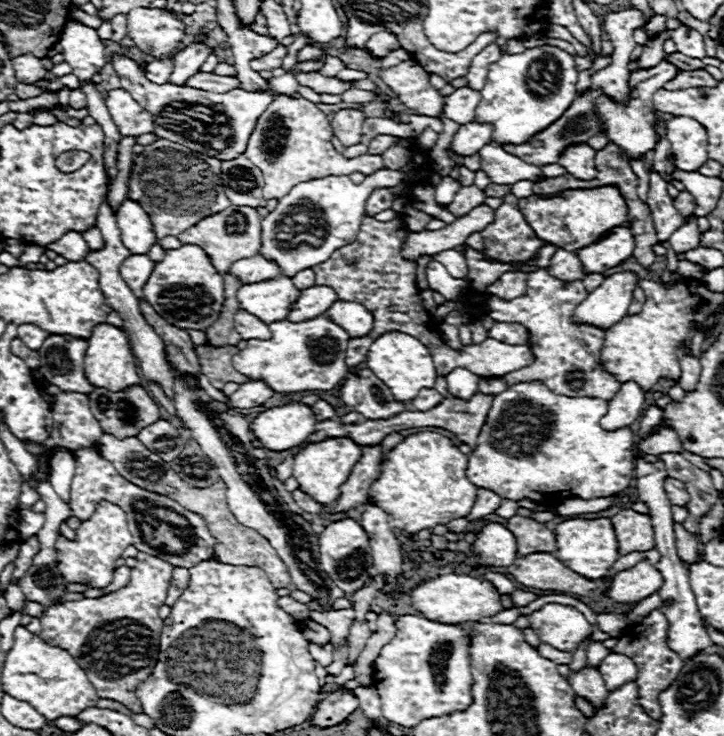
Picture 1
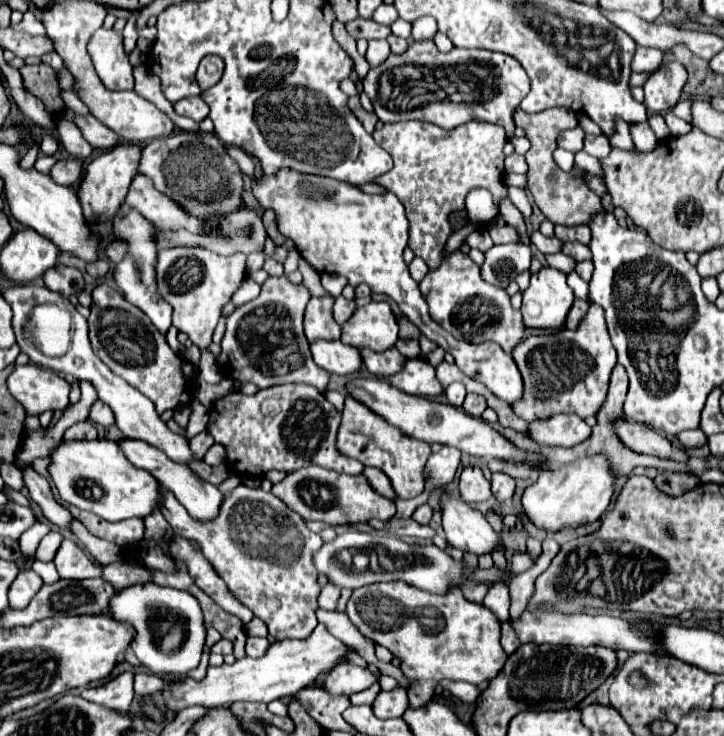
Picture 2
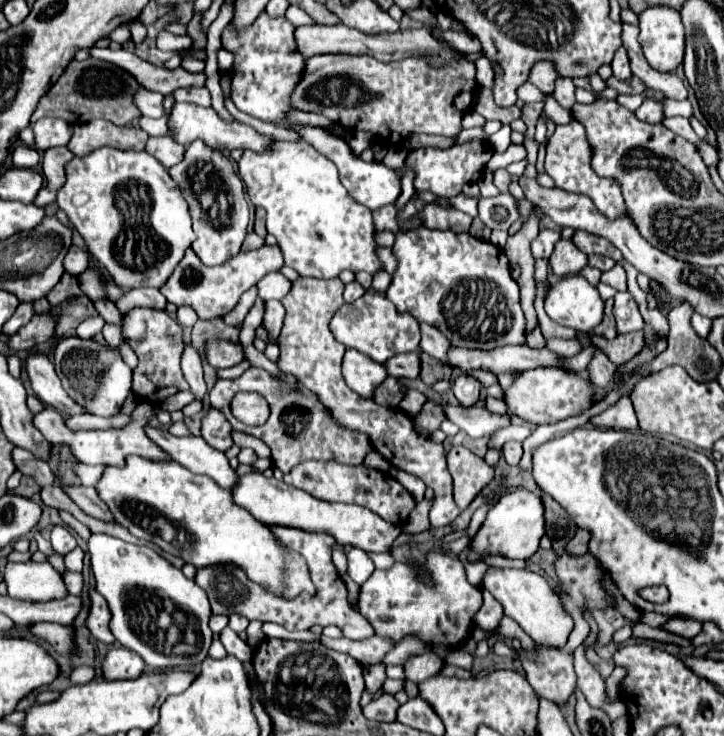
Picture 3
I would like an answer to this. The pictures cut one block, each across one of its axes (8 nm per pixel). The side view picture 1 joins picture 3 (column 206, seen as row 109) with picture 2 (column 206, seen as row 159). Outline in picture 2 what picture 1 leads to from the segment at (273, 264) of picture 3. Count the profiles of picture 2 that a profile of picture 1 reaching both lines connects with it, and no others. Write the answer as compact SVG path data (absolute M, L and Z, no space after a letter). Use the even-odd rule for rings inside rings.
M178 246L170 250L162 250L158 254L156 264L156 278L158 278L158 292L160 296L174 308L172 324L186 332L194 344L200 346L202 358L198 362L198 378L206 380L210 384L220 382L220 372L214 364L214 358L206 356L206 346L212 340L212 332L218 324L218 318L222 314L222 308L232 300L232 294L242 286L246 278L246 256L244 254L232 254L230 258L222 258L220 254L214 254L212 250L206 250L202 246Z

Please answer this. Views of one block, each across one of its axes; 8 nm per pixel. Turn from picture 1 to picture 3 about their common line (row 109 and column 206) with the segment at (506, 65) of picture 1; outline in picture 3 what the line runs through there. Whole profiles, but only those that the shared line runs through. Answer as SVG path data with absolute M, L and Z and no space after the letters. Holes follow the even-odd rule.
M130 456L126 460L124 468L108 466L102 480L98 482L96 490L98 490L98 496L112 510L116 522L120 526L128 528L128 532L132 536L152 542L172 556L180 556L186 564L192 564L196 568L206 568L206 566L214 566L214 564L236 564L238 568L242 568L246 572L246 576L252 582L258 582L264 590L270 590L272 594L286 598L286 600L296 598L302 592L308 592L312 596L316 594L316 586L312 584L310 570L308 570L308 564L302 558L302 554L284 546L272 534L270 526L266 526L264 522L258 522L248 510L238 506L234 502L230 490L220 488L214 480L210 480L206 476L192 474L190 470L186 470L182 464L178 464L174 460L172 462L150 462L140 456ZM156 514L164 520L162 526L170 528L170 532L164 532L164 534L160 532L160 528L156 524Z

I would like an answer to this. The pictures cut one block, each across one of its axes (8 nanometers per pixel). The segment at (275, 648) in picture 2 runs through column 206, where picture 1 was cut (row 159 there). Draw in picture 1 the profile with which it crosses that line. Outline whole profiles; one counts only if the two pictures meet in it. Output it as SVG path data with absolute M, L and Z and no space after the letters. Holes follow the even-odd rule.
M670 118L666 120L666 136L670 140L670 154L674 156L676 168L684 172L696 172L698 166L708 160L708 136L706 130L692 122L692 118Z

